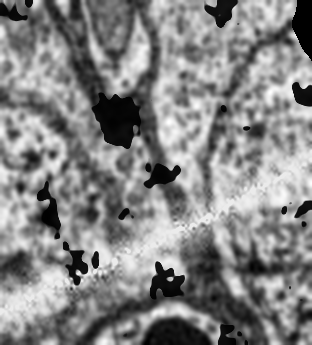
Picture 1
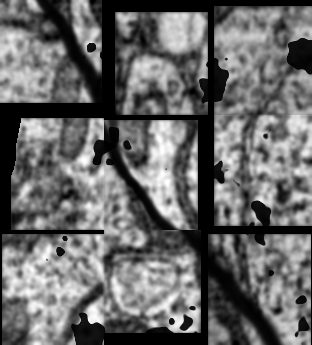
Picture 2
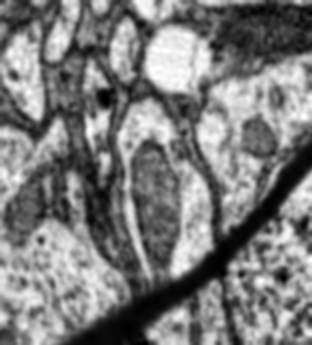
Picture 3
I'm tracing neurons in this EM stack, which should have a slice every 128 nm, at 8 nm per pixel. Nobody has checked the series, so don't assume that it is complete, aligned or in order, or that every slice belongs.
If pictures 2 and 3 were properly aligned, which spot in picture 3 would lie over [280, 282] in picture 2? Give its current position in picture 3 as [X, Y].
[246, 289]

